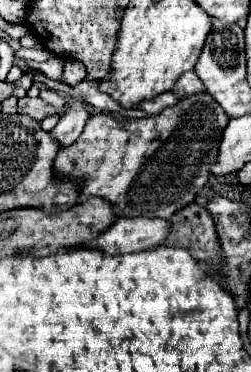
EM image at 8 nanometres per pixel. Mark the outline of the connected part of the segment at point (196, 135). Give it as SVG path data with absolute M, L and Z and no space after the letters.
M201 92L187 100L179 100L175 106L139 120L119 120L111 114L99 112L87 120L85 130L77 138L77 142L59 150L55 158L55 172L71 178L85 178L79 202L91 194L109 200L113 204L115 216L169 218L177 210L193 204L199 190L207 184L211 166L217 162L219 142L227 122L229 116L225 116L223 108L207 92Z

